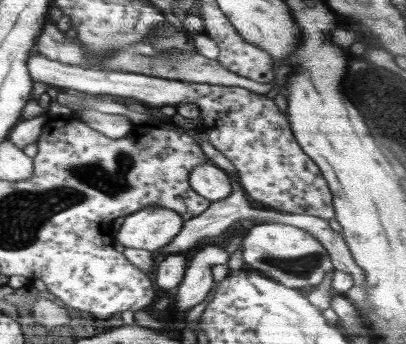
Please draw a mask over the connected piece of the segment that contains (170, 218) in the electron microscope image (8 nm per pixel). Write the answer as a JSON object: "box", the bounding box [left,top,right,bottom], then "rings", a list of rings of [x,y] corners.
{"box":[116,208,183,253],"rings":[[[143,208],[125,217],[116,241],[124,247],[157,253],[179,234],[183,222],[181,216],[169,208]]]}

